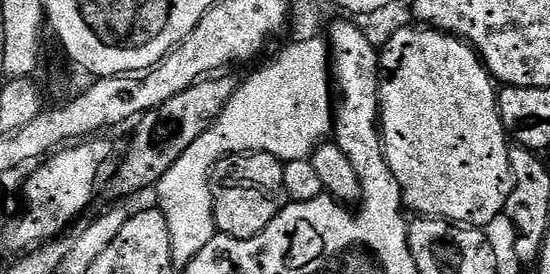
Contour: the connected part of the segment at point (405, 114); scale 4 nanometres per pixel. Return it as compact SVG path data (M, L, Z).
M412 26L416 28L400 28L388 41L380 52L380 135L384 142L384 157L394 174L398 178L400 192L404 195L404 203L424 218L438 220L450 220L453 224L461 226L485 226L501 219L506 202L510 198L512 189L512 171L510 170L510 158L508 149L510 137L504 131L504 123L500 117L498 103L498 88L483 60L477 56L472 45L446 32L438 32L427 26Z

